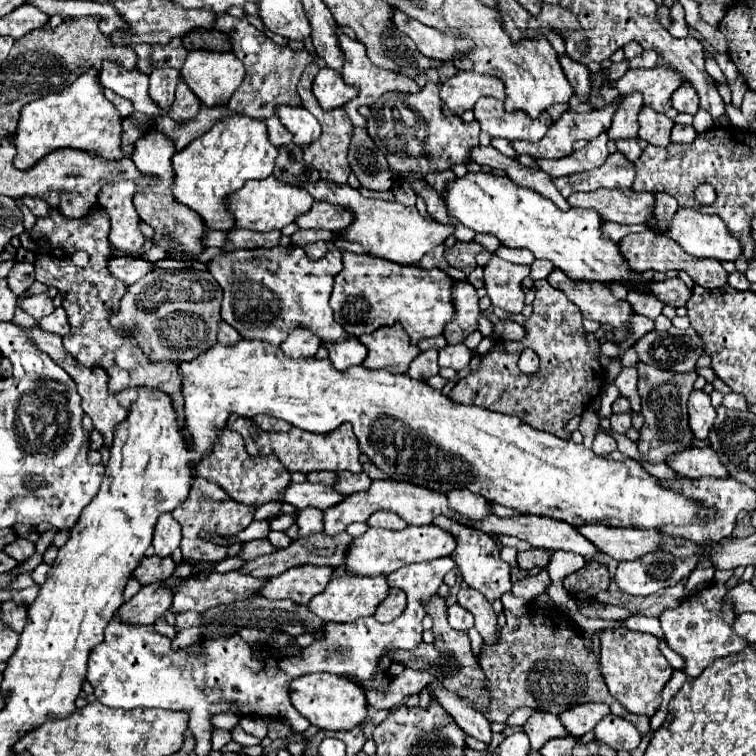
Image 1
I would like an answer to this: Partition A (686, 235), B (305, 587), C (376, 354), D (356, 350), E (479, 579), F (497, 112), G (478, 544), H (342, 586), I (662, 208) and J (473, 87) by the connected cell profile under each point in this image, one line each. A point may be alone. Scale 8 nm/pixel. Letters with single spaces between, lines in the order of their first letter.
A
B
C
D
E G
F
H
I
J

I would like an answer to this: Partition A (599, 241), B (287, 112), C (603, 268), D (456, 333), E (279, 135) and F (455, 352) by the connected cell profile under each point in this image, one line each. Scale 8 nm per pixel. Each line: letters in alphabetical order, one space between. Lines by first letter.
A C
B
D
E
F

